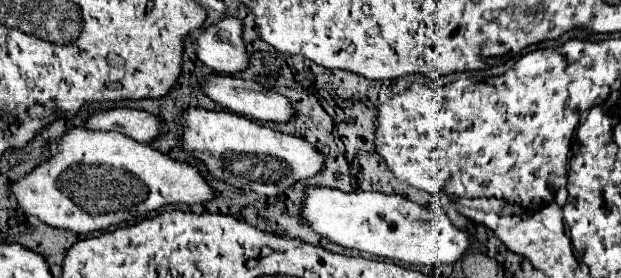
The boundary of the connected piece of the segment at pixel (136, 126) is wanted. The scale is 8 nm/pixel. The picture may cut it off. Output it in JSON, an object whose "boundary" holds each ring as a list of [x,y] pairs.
{"boundary":[[[131,108],[97,110],[87,118],[85,128],[93,132],[115,130],[137,142],[151,142],[163,130],[161,122],[153,114],[143,110],[131,110]]]}

